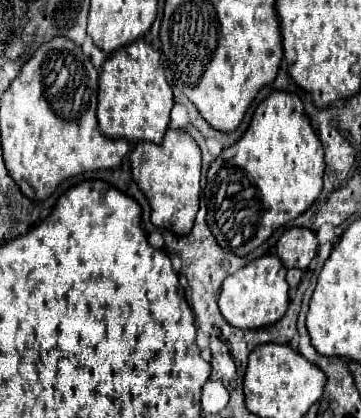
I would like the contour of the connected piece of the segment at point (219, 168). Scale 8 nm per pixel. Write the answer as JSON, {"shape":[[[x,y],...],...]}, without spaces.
{"shape":[[[271,92],[257,106],[243,138],[237,140],[233,146],[225,148],[207,170],[207,224],[217,244],[237,256],[247,256],[249,252],[259,248],[277,228],[295,220],[317,200],[323,188],[323,170],[323,148],[309,120],[305,118],[303,102],[295,94]]]}

